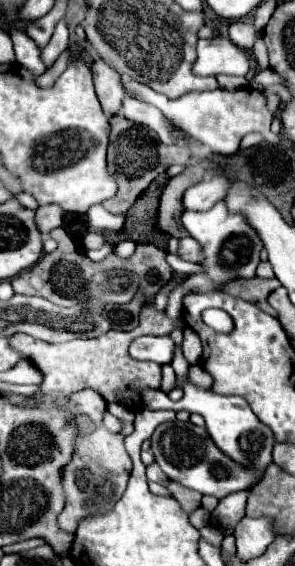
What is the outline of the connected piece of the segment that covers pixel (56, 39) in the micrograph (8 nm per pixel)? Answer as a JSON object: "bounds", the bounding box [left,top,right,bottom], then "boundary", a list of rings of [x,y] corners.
{"bounds":[43,20,69,68],"boundary":[[[59,20],[49,44],[43,48],[43,62],[51,68],[51,64],[57,60],[57,56],[63,50],[67,50],[67,44],[69,44],[69,30],[67,30],[65,20]]]}

